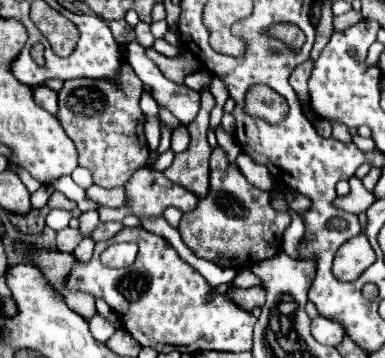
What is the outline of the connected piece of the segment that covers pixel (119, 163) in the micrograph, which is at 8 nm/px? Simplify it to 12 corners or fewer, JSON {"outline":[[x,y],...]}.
{"outline":[[75,78],[57,118],[79,166],[123,186],[149,156],[143,84]]}

